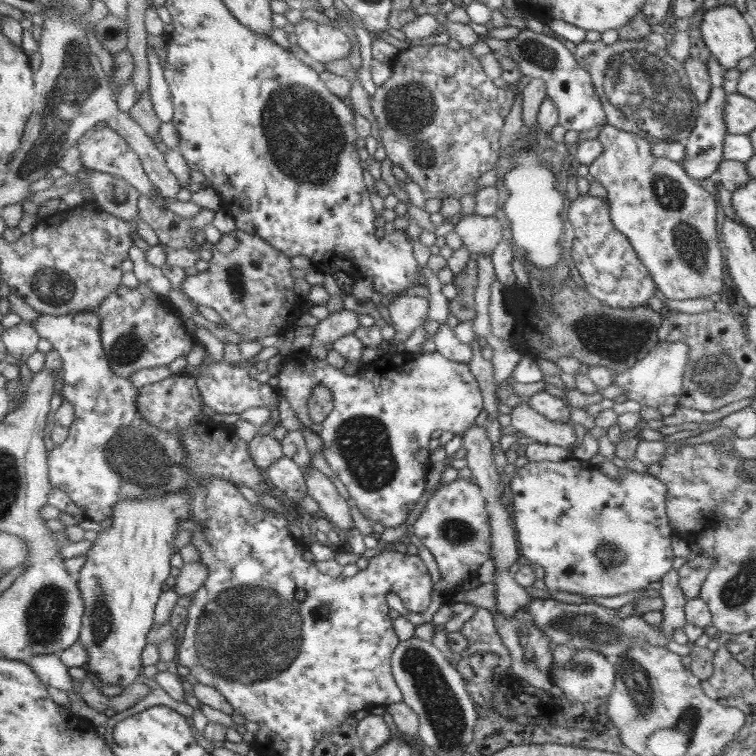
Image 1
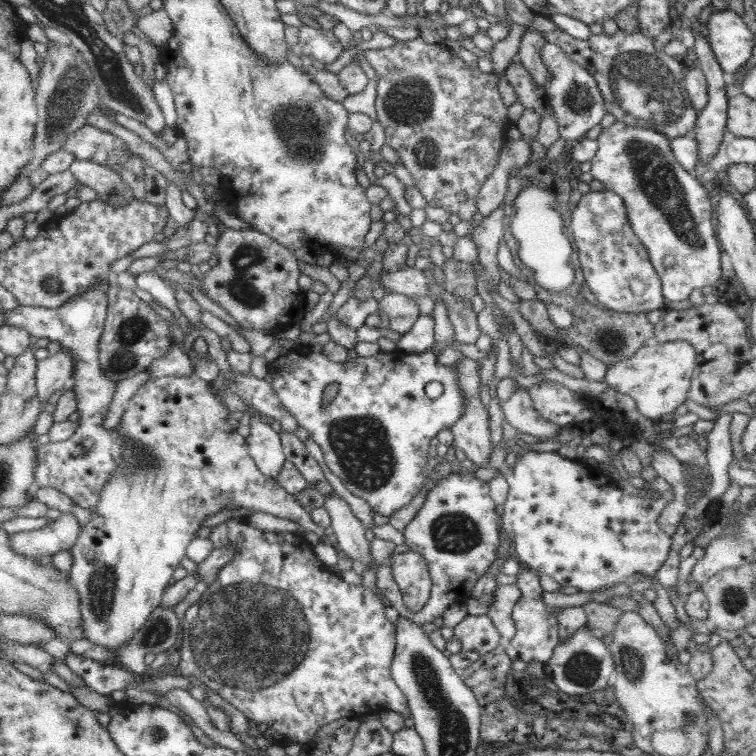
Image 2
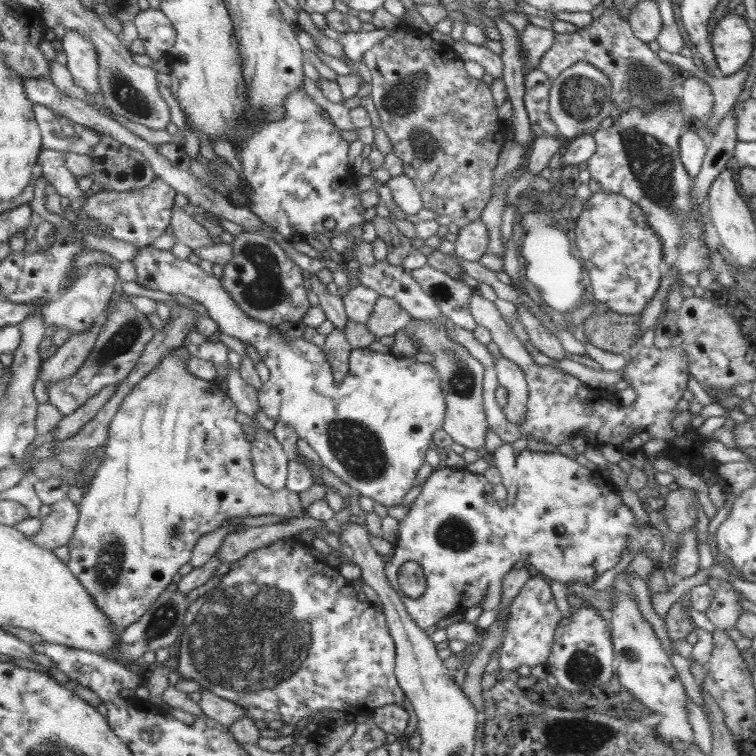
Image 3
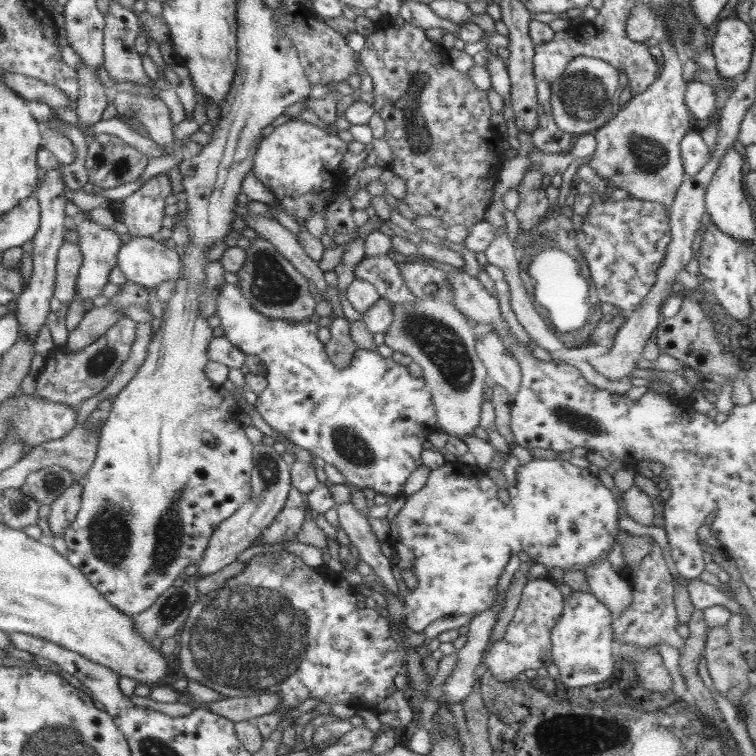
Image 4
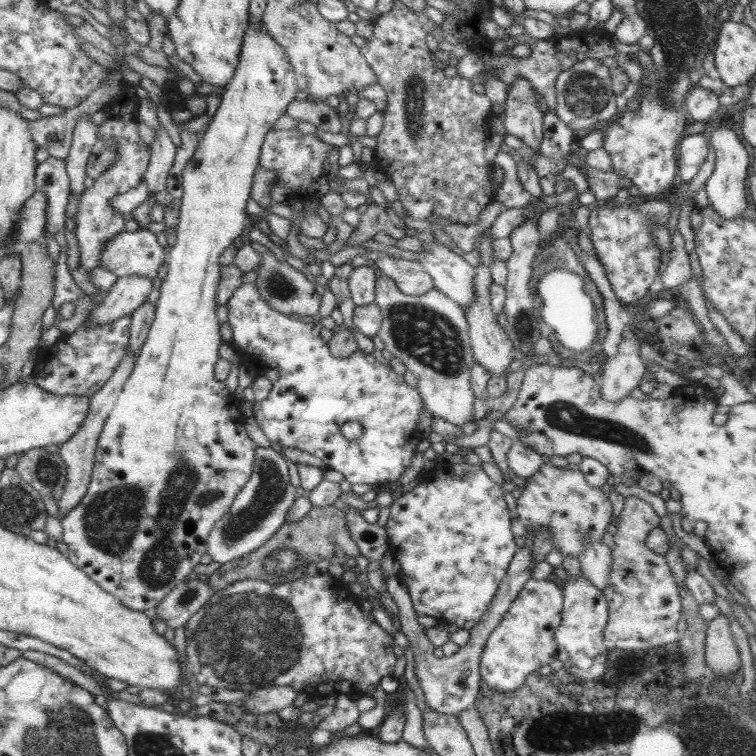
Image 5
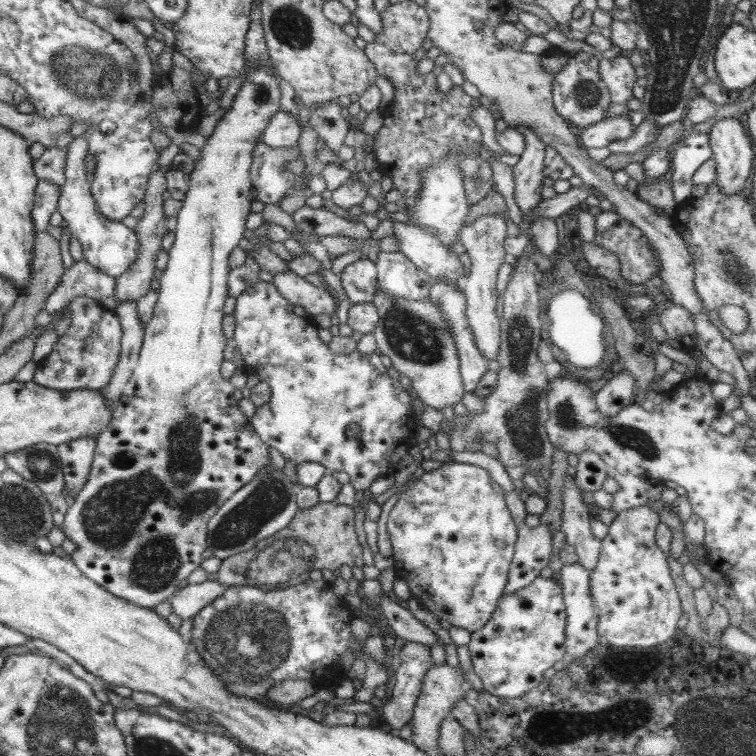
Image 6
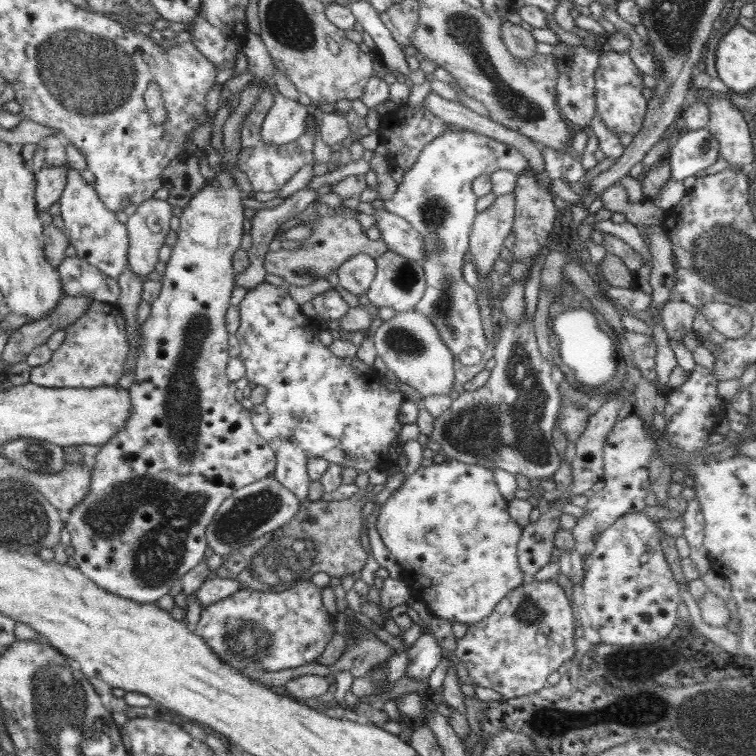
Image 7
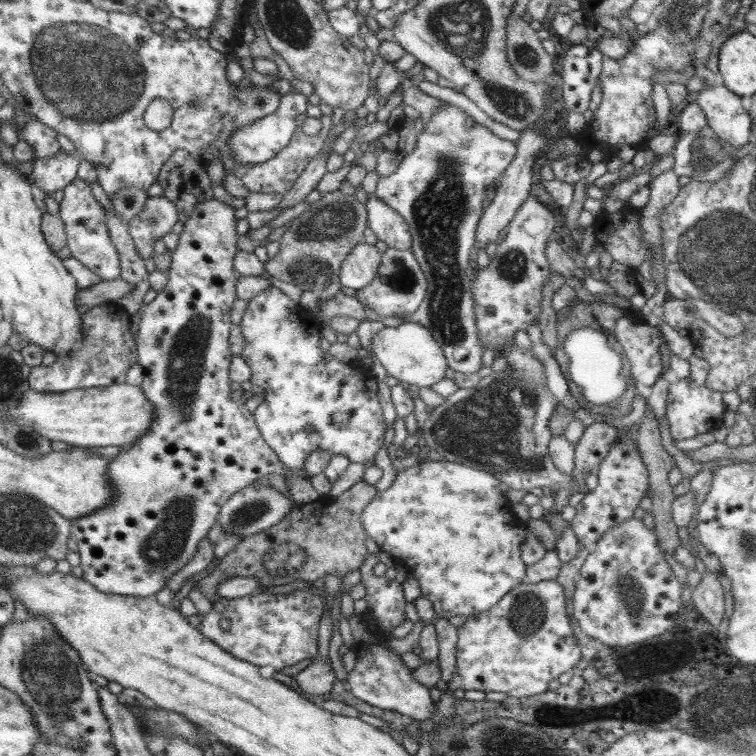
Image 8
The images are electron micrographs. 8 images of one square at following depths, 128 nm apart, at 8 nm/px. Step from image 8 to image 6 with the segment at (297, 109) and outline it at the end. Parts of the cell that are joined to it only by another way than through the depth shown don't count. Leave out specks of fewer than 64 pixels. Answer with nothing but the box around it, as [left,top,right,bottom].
[262,109,301,148]

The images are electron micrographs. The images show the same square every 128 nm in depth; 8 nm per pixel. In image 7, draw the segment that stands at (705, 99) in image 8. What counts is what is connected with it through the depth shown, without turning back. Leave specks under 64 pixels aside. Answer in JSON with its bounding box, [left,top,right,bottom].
[705,95,754,167]

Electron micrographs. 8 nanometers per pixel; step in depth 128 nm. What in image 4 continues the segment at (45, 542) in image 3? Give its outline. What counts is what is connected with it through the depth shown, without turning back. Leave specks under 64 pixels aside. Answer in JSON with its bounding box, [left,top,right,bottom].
[47,478,84,536]

